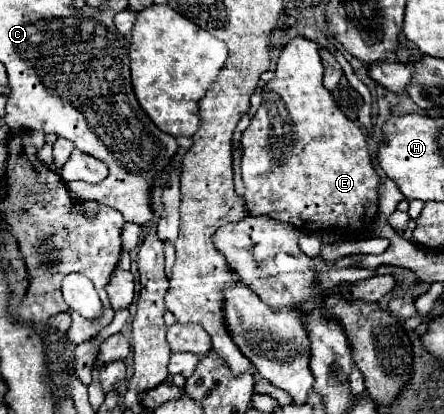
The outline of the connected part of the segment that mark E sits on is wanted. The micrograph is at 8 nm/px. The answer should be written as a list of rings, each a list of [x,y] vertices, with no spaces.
[[[296,37],[282,49],[282,55],[276,63],[276,77],[262,91],[262,105],[256,111],[256,115],[252,117],[250,127],[242,133],[242,151],[244,151],[244,155],[242,155],[240,171],[242,171],[242,181],[244,181],[244,187],[246,187],[244,201],[246,201],[246,207],[248,207],[250,215],[254,215],[254,217],[266,215],[266,217],[272,217],[272,219],[278,219],[278,221],[284,221],[284,223],[292,223],[300,231],[328,231],[328,229],[358,231],[358,229],[368,229],[372,225],[374,217],[378,215],[378,175],[374,171],[370,149],[368,149],[364,133],[360,131],[360,127],[354,121],[350,121],[338,109],[330,91],[324,89],[322,71],[324,71],[324,67],[322,67],[320,55],[318,55],[318,45],[314,41],[306,41],[304,37]]]

